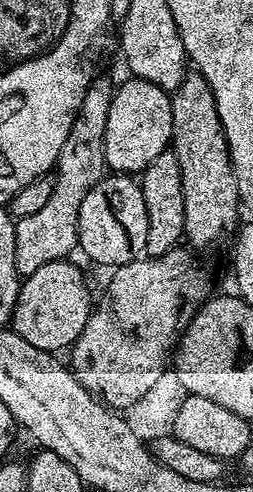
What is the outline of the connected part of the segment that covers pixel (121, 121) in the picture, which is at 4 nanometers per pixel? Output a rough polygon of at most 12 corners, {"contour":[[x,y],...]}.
{"contour":[[139,77],[115,88],[106,167],[141,175],[171,148],[171,94]]}

